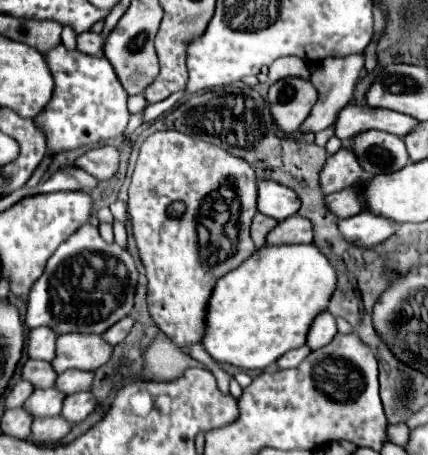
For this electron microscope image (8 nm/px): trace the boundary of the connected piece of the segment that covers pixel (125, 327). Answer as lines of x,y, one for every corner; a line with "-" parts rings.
124,317
118,323
114,323
108,331
104,331
102,333
102,339
106,343
110,343
110,345
118,345
120,341
124,341
124,337
128,335
128,331
130,331
132,325
134,325
134,319
132,317

